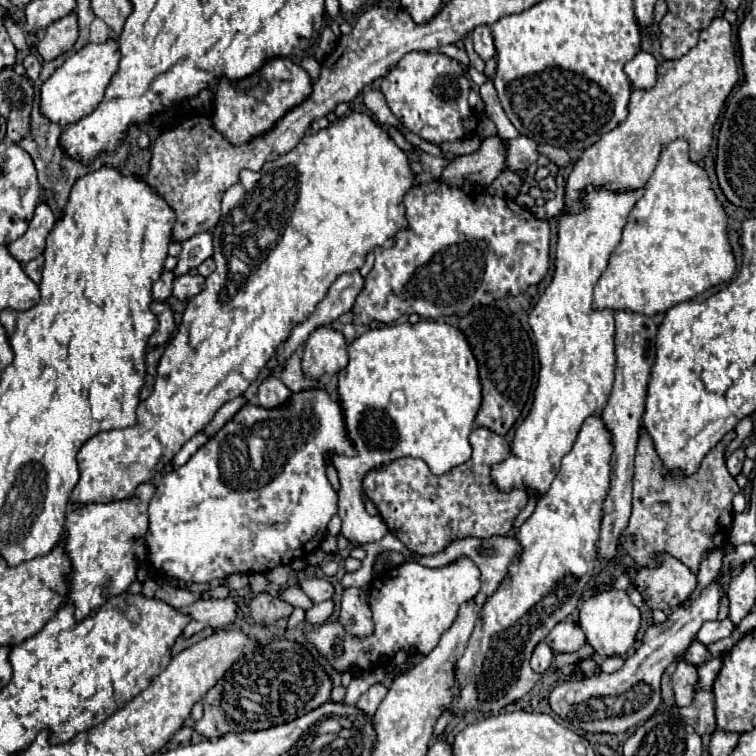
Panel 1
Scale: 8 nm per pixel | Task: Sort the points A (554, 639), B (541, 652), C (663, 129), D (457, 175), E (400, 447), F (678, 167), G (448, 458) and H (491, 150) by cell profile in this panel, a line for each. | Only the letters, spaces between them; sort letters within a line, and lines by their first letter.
A
B
C
D H
E G
F

